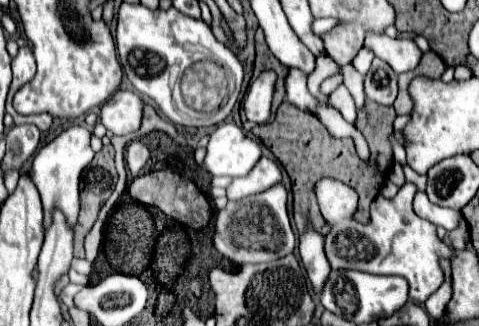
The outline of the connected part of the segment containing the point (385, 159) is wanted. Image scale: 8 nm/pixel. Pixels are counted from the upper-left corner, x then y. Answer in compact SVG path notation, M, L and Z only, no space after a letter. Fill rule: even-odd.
M366 100L364 108L368 108L368 116L358 116L354 126L364 134L364 138L370 146L368 162L358 158L358 152L354 148L352 138L330 136L330 132L318 120L316 114L304 112L304 110L300 110L288 102L286 102L286 106L278 108L276 118L272 122L252 128L252 134L258 136L272 150L272 154L286 168L288 176L294 180L292 182L294 222L296 222L296 228L300 234L304 234L304 230L308 226L312 226L316 232L320 232L318 200L314 194L314 184L320 178L334 178L334 180L340 180L340 182L346 182L348 186L352 186L360 196L358 214L362 214L362 220L358 220L358 222L362 222L362 224L370 222L370 202L378 196L378 190L386 182L386 178L392 170L392 164L394 164L390 136L394 132L392 124L396 118L396 110L394 110L394 106L378 106L372 100Z

